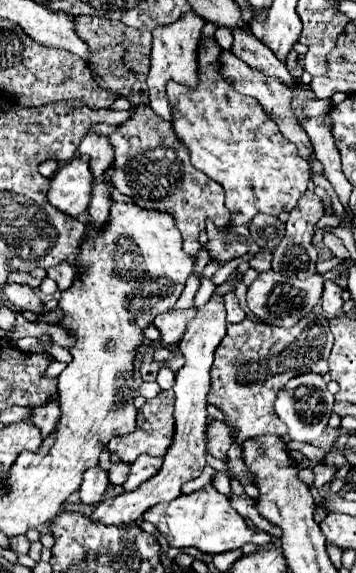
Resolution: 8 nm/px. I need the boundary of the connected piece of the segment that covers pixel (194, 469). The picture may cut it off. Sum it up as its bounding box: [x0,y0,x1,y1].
[88,296,226,526]

